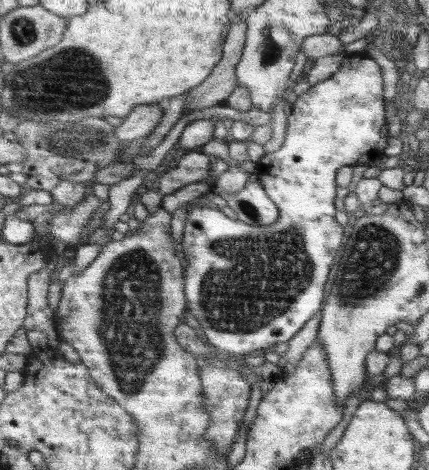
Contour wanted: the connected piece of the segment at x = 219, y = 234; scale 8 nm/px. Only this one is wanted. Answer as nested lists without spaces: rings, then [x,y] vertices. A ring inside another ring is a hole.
[[[365,52],[354,53],[346,56],[341,62],[341,68],[328,78],[311,86],[306,92],[299,95],[295,103],[292,104],[291,114],[287,118],[287,130],[283,144],[279,150],[266,153],[256,163],[256,175],[258,181],[262,183],[263,189],[270,195],[275,204],[279,205],[281,210],[278,222],[270,226],[250,226],[250,224],[240,222],[238,219],[230,215],[226,210],[217,208],[208,203],[193,207],[187,213],[187,222],[185,224],[185,233],[183,234],[183,242],[181,244],[181,252],[184,258],[187,258],[186,268],[186,297],[188,312],[199,322],[198,329],[200,335],[209,344],[208,346],[217,354],[226,356],[237,356],[237,354],[247,354],[255,352],[261,348],[267,348],[273,344],[287,342],[291,340],[301,330],[301,327],[315,314],[321,310],[321,302],[323,302],[323,288],[327,284],[327,276],[329,276],[329,268],[333,264],[333,258],[337,256],[337,250],[344,241],[344,227],[335,222],[335,176],[337,170],[343,166],[352,166],[354,164],[367,165],[375,163],[386,157],[385,147],[390,137],[389,123],[386,119],[386,102],[385,102],[385,86],[383,84],[382,67],[379,66],[374,59],[369,58]]]

